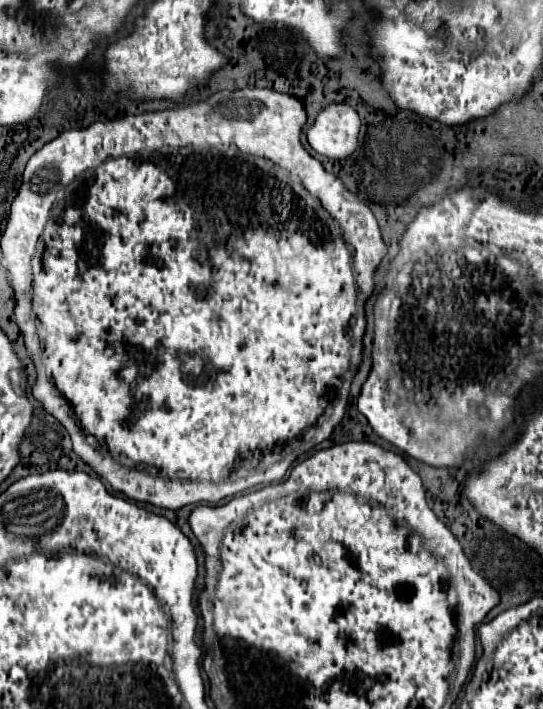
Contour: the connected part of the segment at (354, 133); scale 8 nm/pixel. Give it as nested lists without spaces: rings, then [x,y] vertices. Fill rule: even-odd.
[[[346,104],[326,106],[314,126],[308,130],[310,146],[332,160],[348,158],[358,146],[360,118],[354,108]]]

